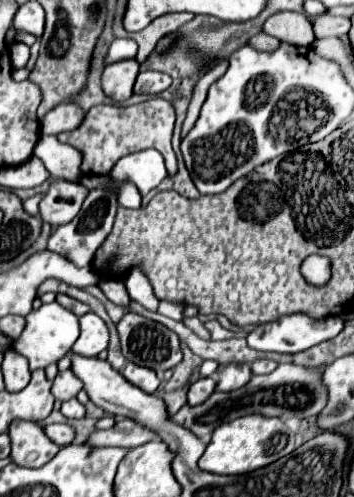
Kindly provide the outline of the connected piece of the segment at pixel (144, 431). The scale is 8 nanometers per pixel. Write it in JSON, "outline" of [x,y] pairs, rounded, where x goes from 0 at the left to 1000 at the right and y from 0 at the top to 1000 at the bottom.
{"outline":[[[347,845],[325,853],[314,865],[274,865],[251,877],[251,893],[268,897],[347,897],[347,901],[381,901],[398,893],[415,893],[427,885],[449,885],[449,877],[415,861],[387,853],[381,845]]]}

